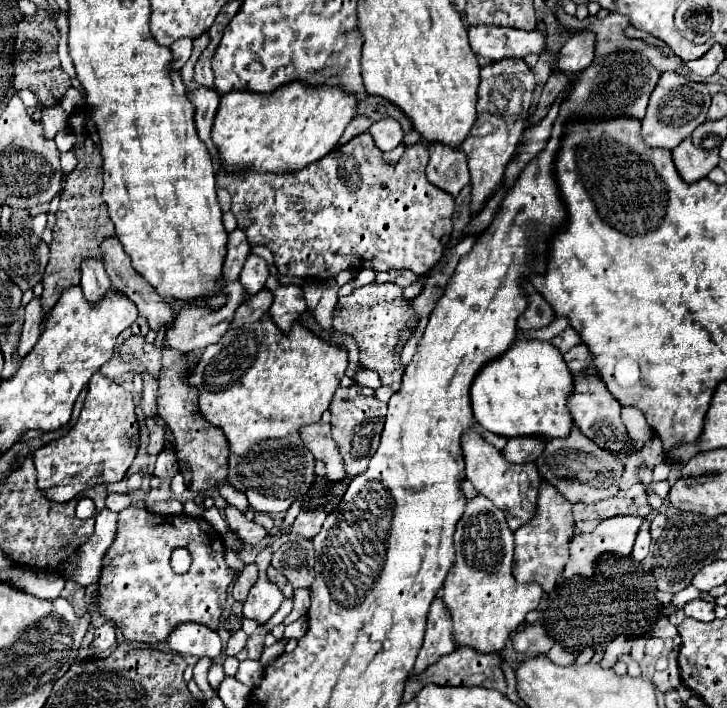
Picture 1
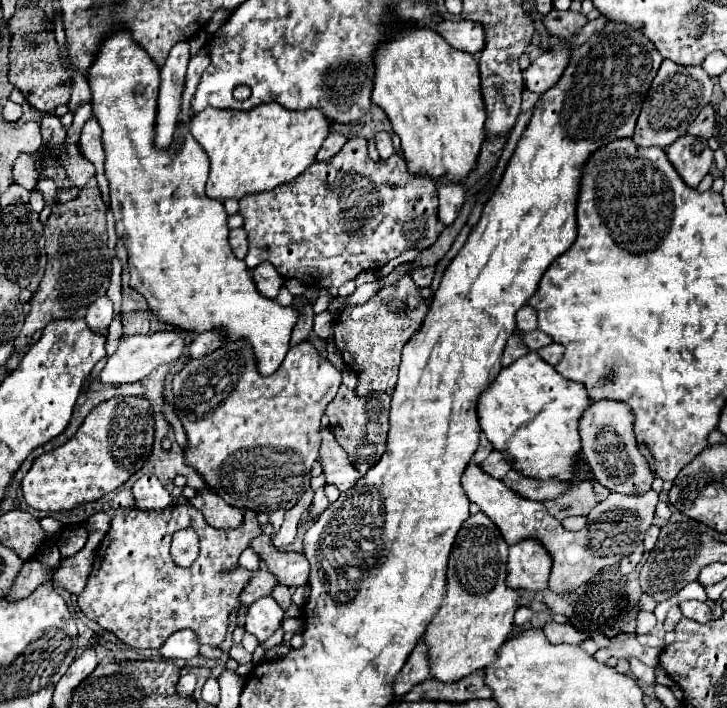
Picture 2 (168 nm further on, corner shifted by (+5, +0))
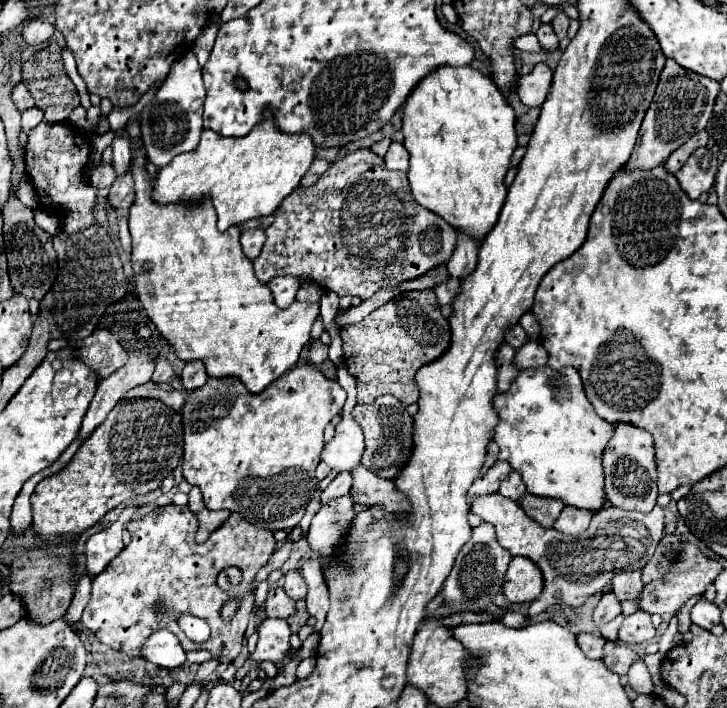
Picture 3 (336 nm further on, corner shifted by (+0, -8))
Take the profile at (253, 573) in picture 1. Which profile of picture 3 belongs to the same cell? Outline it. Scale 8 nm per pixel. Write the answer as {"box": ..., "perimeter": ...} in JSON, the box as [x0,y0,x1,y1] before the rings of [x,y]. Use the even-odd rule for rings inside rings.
{"box":[265,588,295,618],"perimeter":[[[273,588],[269,590],[265,610],[271,618],[289,618],[295,614],[295,602],[283,592],[283,588]]]}

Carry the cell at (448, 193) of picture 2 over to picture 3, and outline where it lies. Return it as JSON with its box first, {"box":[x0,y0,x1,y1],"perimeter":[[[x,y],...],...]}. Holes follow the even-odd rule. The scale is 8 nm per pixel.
{"box":[447,234,479,280],"perimeter":[[[459,234],[457,248],[455,248],[455,252],[453,252],[453,256],[447,264],[449,276],[459,278],[459,280],[469,276],[477,266],[477,252],[479,252],[479,246],[475,244],[475,240],[471,240],[469,236]]]}

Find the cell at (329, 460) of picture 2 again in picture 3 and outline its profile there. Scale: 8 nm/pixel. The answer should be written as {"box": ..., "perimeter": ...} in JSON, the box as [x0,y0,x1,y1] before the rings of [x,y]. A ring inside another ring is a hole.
{"box":[351,466,411,512],"perimeter":[[[355,466],[353,470],[351,494],[357,504],[379,506],[389,512],[411,512],[411,504],[403,492],[397,490],[393,480],[379,478],[365,466]]]}

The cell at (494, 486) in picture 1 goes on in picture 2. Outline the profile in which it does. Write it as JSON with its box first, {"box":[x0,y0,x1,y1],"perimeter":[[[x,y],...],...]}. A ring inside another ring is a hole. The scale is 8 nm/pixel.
{"box":[462,462,658,594],"perimeter":[[[470,462],[462,476],[464,490],[470,502],[478,504],[480,510],[500,528],[504,540],[512,546],[524,538],[540,540],[552,556],[552,574],[550,574],[550,590],[562,594],[570,592],[582,584],[586,584],[596,572],[606,566],[620,564],[622,556],[634,552],[642,544],[644,532],[650,528],[654,518],[654,508],[658,504],[658,492],[650,490],[640,496],[622,496],[610,494],[596,508],[592,508],[588,516],[588,526],[578,532],[568,532],[558,520],[554,520],[542,502],[530,502],[512,488],[508,488],[502,480],[492,478],[482,470],[480,464]]]}

